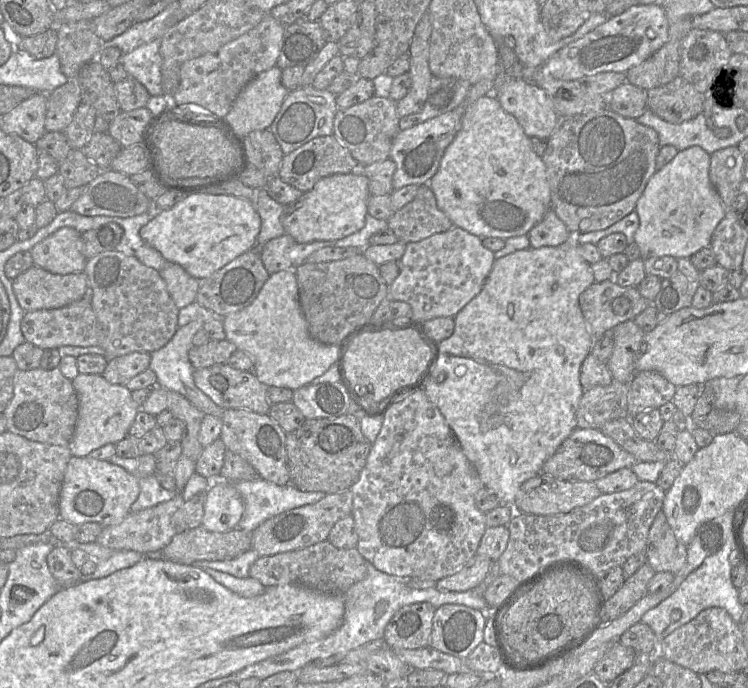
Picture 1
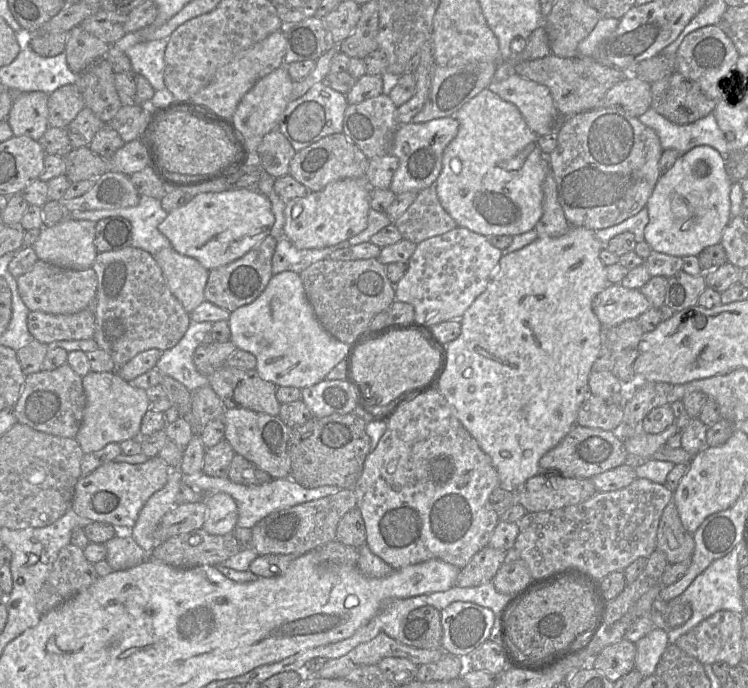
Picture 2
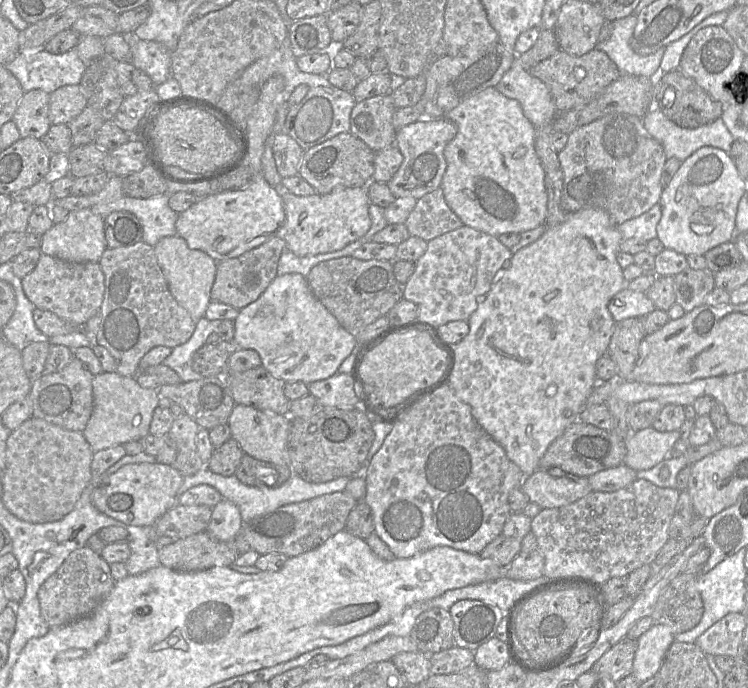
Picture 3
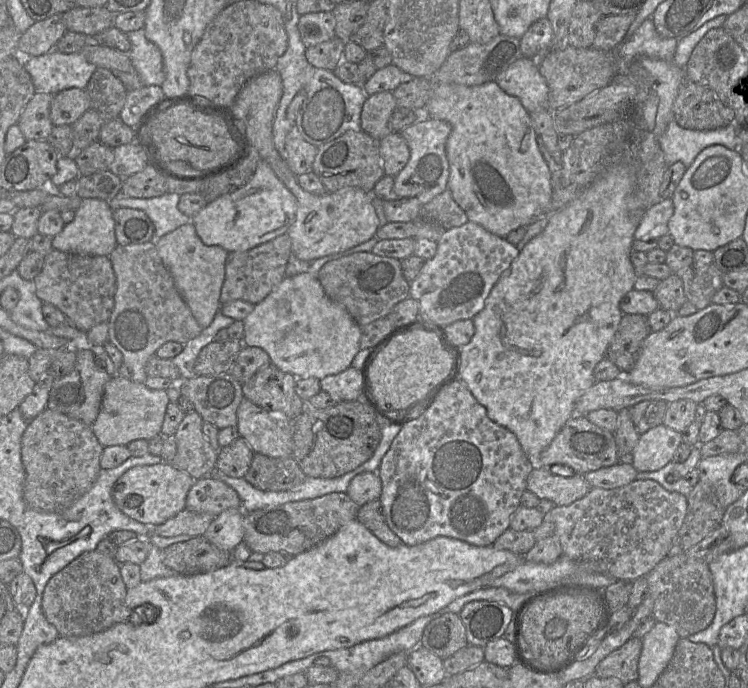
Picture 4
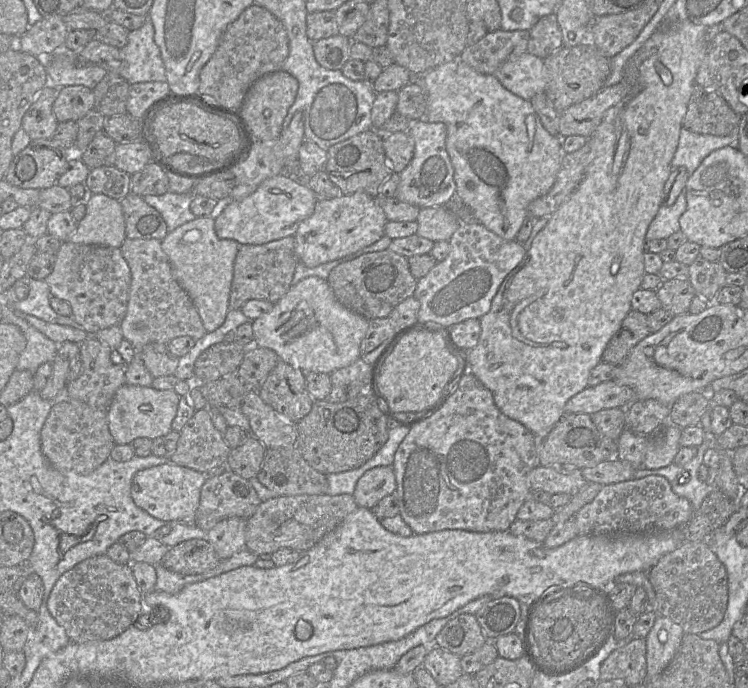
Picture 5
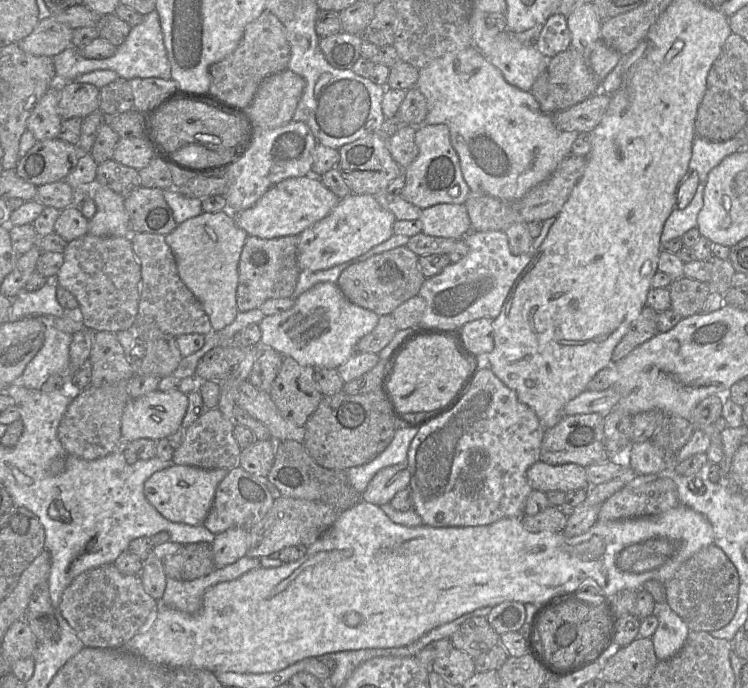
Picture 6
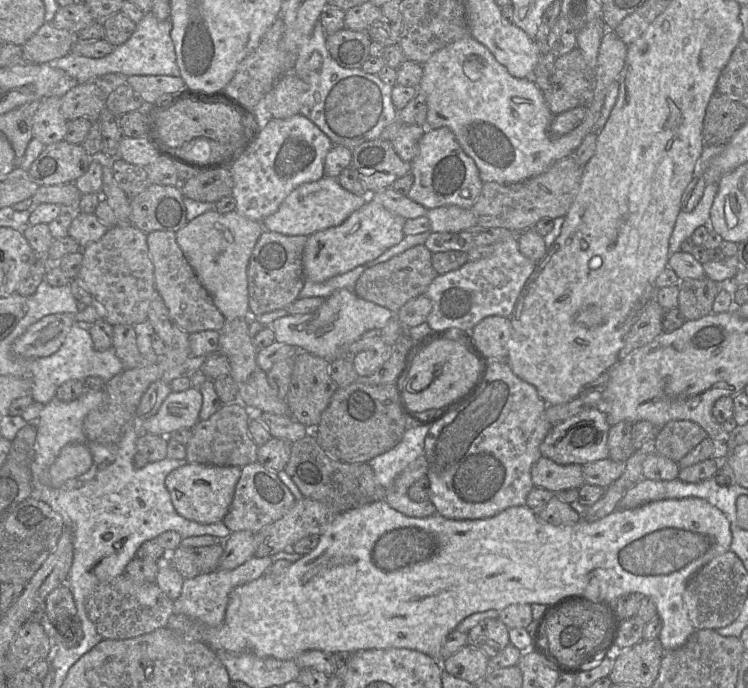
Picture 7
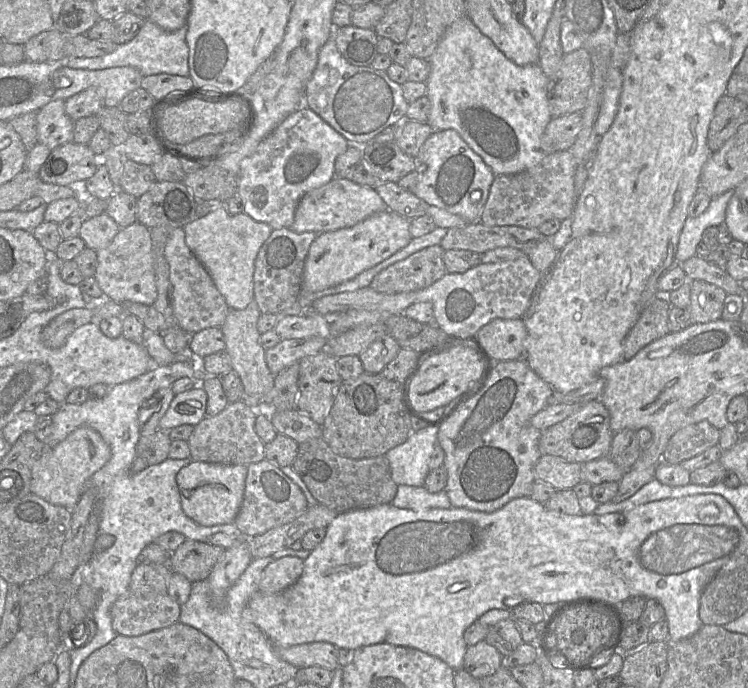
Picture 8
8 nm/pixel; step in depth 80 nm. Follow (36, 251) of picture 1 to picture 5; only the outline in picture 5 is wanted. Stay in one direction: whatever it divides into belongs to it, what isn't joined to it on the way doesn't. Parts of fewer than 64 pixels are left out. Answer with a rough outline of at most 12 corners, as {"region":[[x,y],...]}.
{"region":[[92,194],[68,242],[120,248],[120,201]]}

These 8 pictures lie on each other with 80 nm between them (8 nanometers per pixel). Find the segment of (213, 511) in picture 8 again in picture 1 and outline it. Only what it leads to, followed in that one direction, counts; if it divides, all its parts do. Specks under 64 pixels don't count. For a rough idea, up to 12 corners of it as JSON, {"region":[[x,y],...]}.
{"region":[[141,454],[136,475],[109,460],[72,455],[59,518],[119,524],[156,471]]}

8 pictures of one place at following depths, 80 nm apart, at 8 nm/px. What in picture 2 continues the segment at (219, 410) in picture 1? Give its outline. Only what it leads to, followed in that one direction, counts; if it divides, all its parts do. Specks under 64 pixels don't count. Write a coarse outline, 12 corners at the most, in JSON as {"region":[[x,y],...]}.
{"region":[[191,322],[183,338],[162,352],[161,374],[189,391],[208,385],[193,354],[213,323]]}

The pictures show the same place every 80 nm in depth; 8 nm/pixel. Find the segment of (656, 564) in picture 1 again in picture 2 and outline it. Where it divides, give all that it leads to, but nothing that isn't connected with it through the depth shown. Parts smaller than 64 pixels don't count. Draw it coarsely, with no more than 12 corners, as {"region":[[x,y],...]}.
{"region":[[672,500],[660,519],[656,550],[671,565],[692,558],[693,534]]}

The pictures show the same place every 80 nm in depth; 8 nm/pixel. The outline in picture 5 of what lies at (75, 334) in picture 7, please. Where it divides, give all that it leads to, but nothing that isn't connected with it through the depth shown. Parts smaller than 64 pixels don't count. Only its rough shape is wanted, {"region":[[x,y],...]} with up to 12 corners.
{"region":[[32,326],[17,369],[33,374],[53,362],[59,345]]}

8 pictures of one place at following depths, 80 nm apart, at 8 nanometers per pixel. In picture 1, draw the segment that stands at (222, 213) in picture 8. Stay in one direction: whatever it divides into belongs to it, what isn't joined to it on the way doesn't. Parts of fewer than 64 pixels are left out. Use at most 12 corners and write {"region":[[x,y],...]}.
{"region":[[176,263],[160,271],[181,309],[195,302],[200,280]]}

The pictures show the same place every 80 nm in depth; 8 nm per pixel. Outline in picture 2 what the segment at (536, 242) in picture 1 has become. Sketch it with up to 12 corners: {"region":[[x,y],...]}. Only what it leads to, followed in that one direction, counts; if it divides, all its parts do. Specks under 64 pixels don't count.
{"region":[[550,172],[543,183],[539,238],[562,236],[571,225]]}

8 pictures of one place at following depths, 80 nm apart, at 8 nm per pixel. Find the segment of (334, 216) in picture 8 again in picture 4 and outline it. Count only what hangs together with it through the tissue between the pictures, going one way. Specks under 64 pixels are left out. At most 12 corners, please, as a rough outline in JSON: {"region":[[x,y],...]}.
{"region":[[260,160],[249,182],[191,217],[229,253],[286,234],[297,201]]}

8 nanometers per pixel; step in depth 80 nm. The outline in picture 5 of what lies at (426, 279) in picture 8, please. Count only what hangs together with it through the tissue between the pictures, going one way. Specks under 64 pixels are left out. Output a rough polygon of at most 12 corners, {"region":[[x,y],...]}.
{"region":[[385,249],[337,265],[326,281],[372,320],[412,297],[408,258]]}

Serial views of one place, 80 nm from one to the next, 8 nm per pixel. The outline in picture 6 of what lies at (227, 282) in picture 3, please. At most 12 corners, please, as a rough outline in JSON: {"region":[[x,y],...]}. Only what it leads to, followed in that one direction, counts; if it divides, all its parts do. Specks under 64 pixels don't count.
{"region":[[299,235],[247,237],[239,312],[293,297]]}

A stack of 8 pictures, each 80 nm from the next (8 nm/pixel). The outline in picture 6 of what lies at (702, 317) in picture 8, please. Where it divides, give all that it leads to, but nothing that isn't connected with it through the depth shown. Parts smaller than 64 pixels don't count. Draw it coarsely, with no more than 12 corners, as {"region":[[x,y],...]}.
{"region":[[674,279],[670,309],[682,318],[701,313],[707,282]]}

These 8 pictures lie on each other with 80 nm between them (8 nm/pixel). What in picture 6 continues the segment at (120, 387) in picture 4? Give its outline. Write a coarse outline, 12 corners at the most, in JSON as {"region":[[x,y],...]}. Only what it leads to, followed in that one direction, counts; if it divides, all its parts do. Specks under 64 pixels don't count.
{"region":[[153,391],[130,399],[122,443],[158,441],[182,428],[189,395]]}

